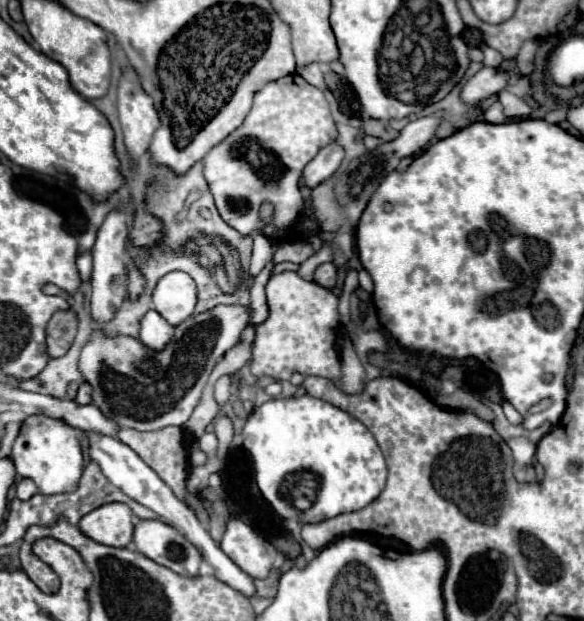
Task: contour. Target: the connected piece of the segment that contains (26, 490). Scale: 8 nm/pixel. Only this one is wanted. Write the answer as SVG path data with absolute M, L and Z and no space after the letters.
M22 479L16 487L18 487L16 497L18 497L18 499L22 499L22 501L28 501L34 493L38 493L38 487L36 487L36 485L34 485L34 481L30 481L30 479Z

